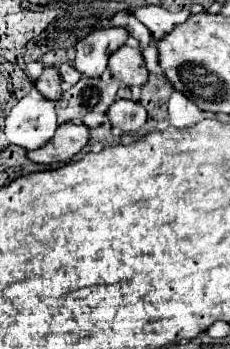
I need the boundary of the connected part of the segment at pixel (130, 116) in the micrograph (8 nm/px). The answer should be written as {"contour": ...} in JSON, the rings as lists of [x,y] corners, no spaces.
{"contour":[[[117,98],[111,106],[109,106],[109,122],[117,128],[121,128],[123,132],[137,132],[145,122],[147,122],[147,112],[139,102],[133,100],[123,100]]]}

